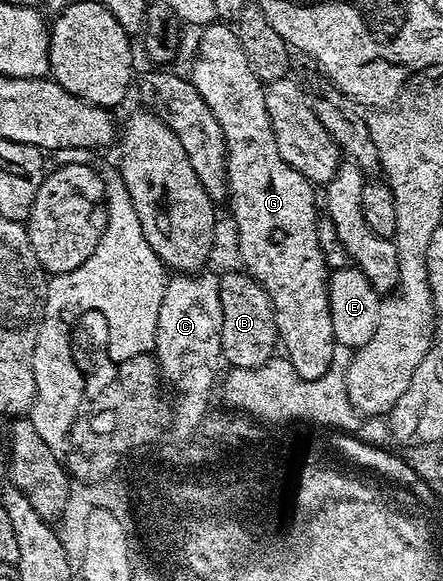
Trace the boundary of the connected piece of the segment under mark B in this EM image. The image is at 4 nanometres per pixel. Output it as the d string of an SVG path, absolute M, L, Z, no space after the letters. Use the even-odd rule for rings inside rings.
M238 271L219 276L223 359L228 365L237 368L256 368L270 362L281 344L275 321L275 307L271 304L267 291L251 277L250 272Z

